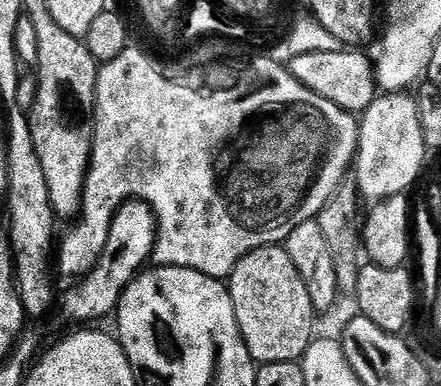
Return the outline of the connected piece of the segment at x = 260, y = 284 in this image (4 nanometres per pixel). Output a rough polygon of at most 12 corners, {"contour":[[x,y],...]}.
{"contour":[[283,246],[257,248],[230,273],[255,364],[299,362],[316,314]]}

